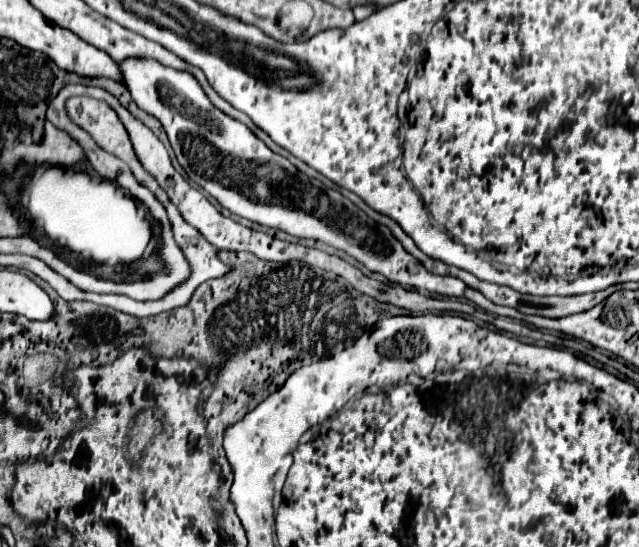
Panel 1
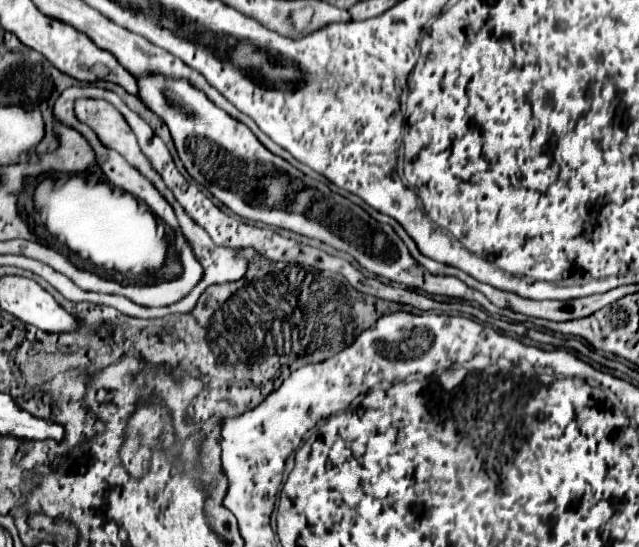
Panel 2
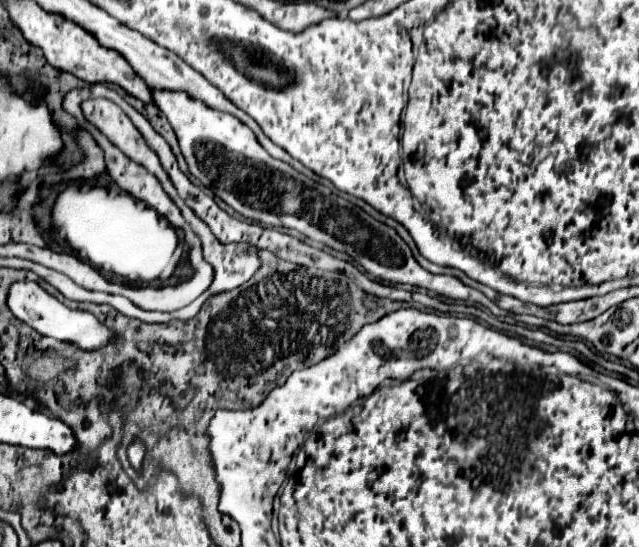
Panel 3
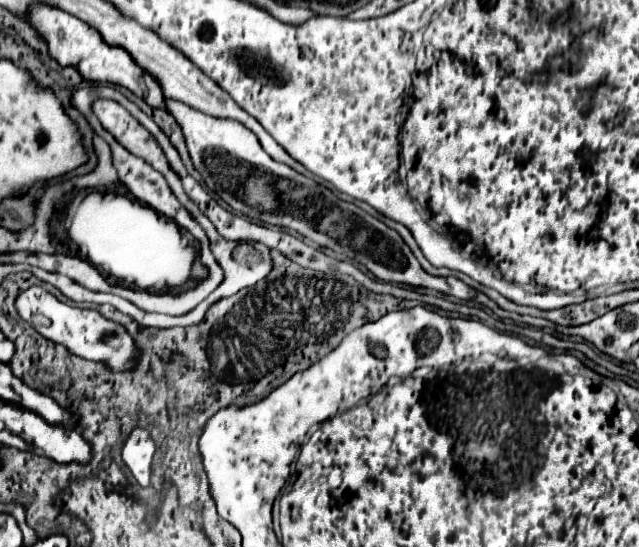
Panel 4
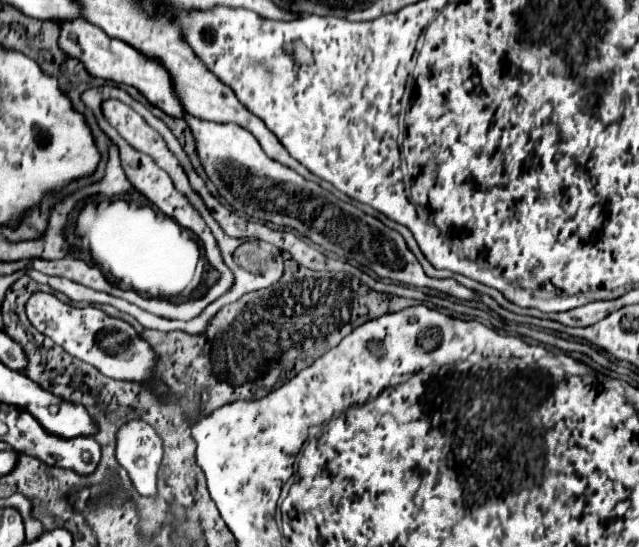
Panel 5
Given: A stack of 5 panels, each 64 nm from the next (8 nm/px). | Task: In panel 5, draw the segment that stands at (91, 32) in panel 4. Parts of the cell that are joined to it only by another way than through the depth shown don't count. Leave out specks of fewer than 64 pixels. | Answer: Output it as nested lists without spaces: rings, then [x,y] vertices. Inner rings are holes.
[[[72,20],[72,22],[62,22],[62,34],[60,34],[60,48],[78,58],[86,70],[104,80],[114,80],[118,84],[128,84],[138,88],[150,104],[158,106],[166,114],[174,118],[184,118],[184,104],[180,104],[180,98],[176,96],[176,88],[172,88],[172,76],[168,78],[168,70],[160,64],[160,60],[148,60],[142,52],[136,52],[130,44],[124,44],[122,40],[106,36],[106,32],[100,32],[94,24],[88,24],[86,20]]]

